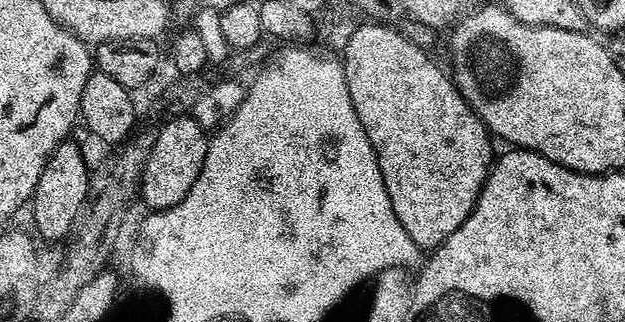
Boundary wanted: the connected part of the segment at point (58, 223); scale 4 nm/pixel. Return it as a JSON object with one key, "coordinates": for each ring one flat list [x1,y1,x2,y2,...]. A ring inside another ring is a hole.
{"coordinates":[[73,140,60,143,55,148,53,156,47,160,46,168,38,179,31,199,33,220,43,239,59,243,66,239,70,226,86,198,89,179,89,166,87,168,82,150,73,143]]}

